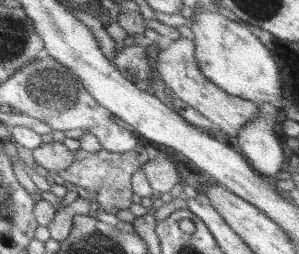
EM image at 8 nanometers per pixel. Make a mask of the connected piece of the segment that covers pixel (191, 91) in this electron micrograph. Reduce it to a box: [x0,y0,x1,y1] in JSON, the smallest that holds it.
[153,38,259,136]

